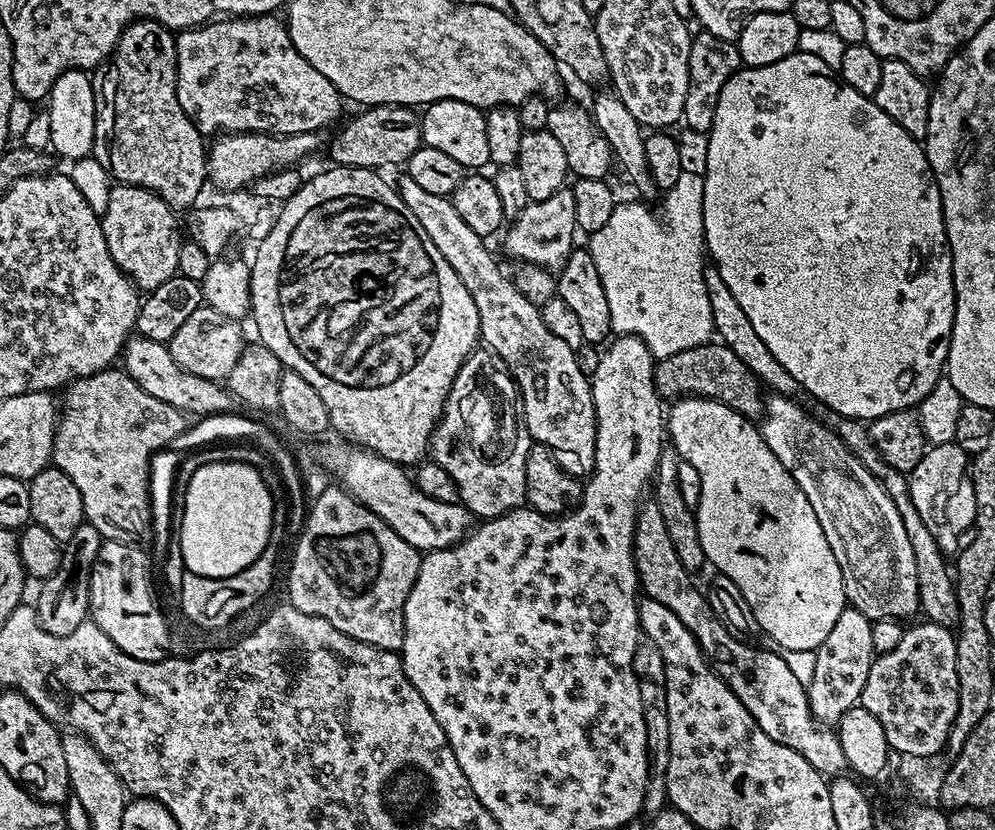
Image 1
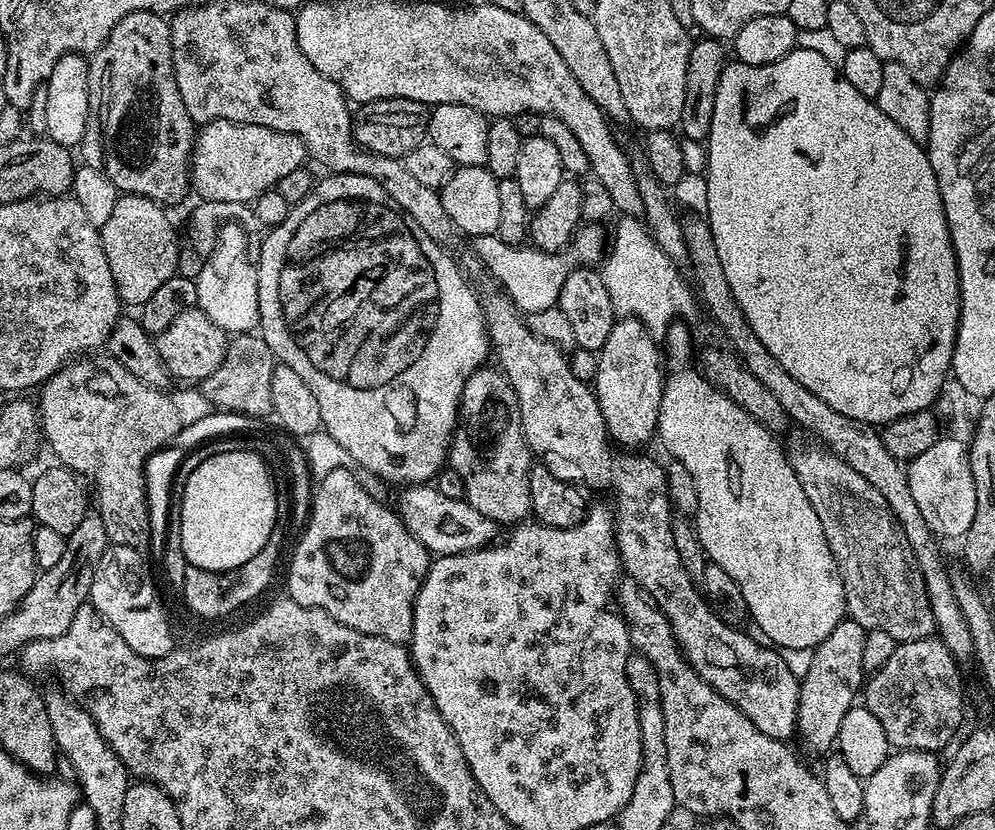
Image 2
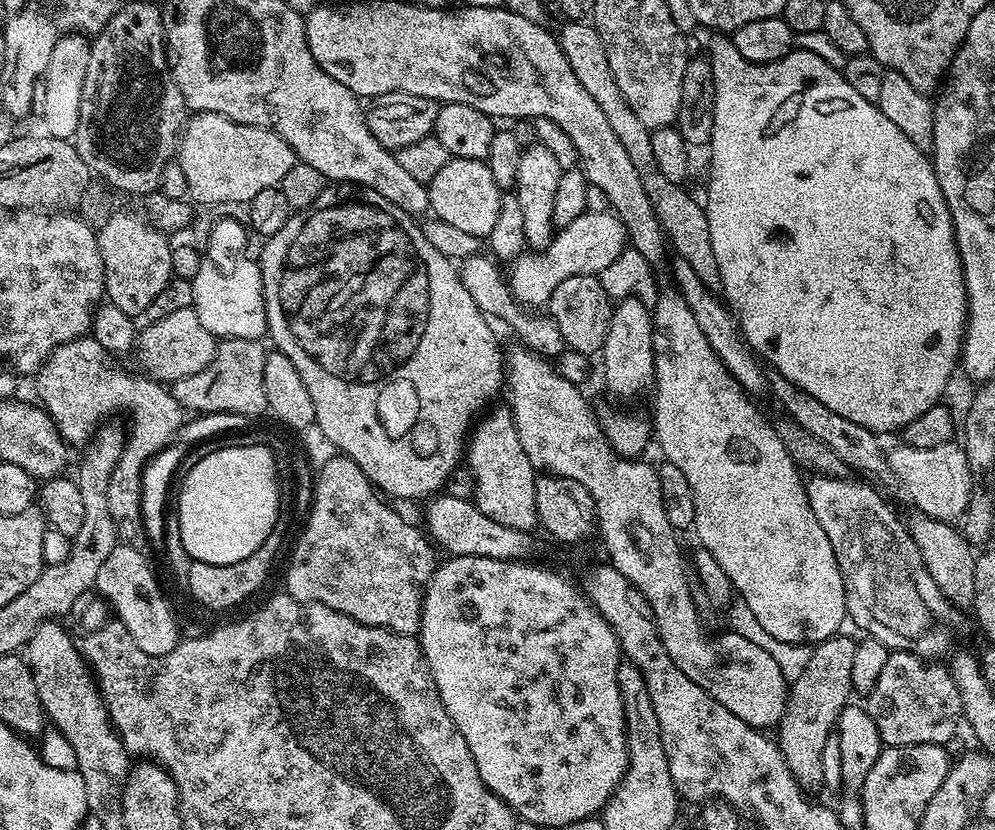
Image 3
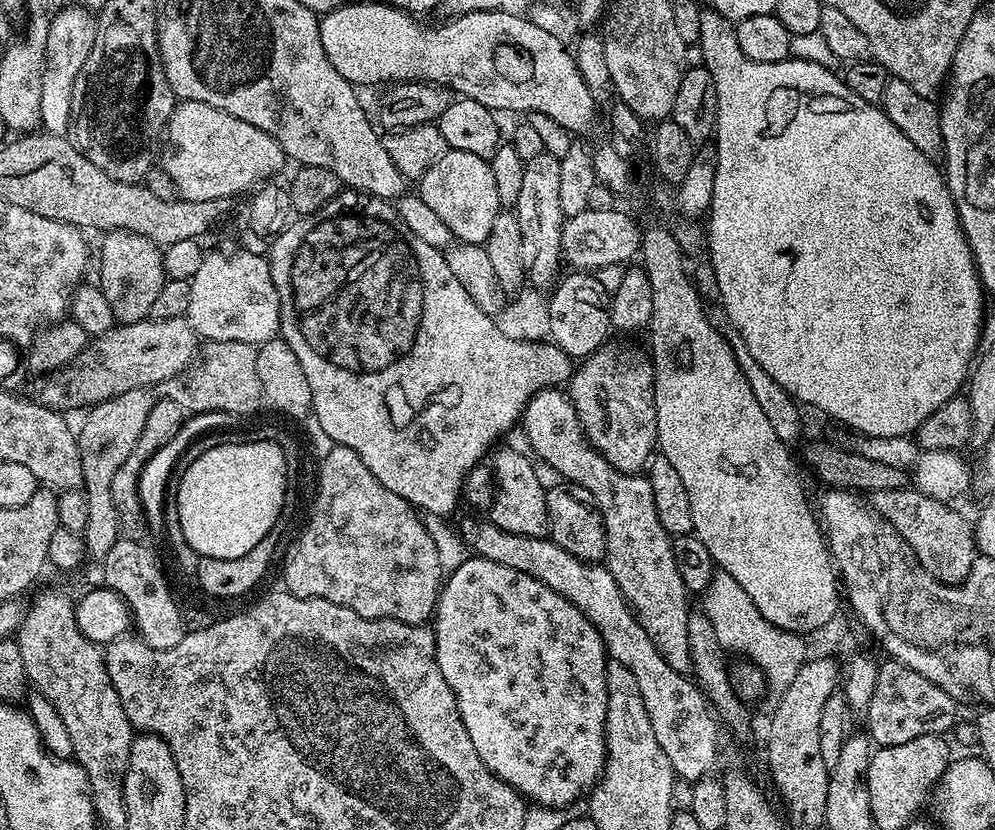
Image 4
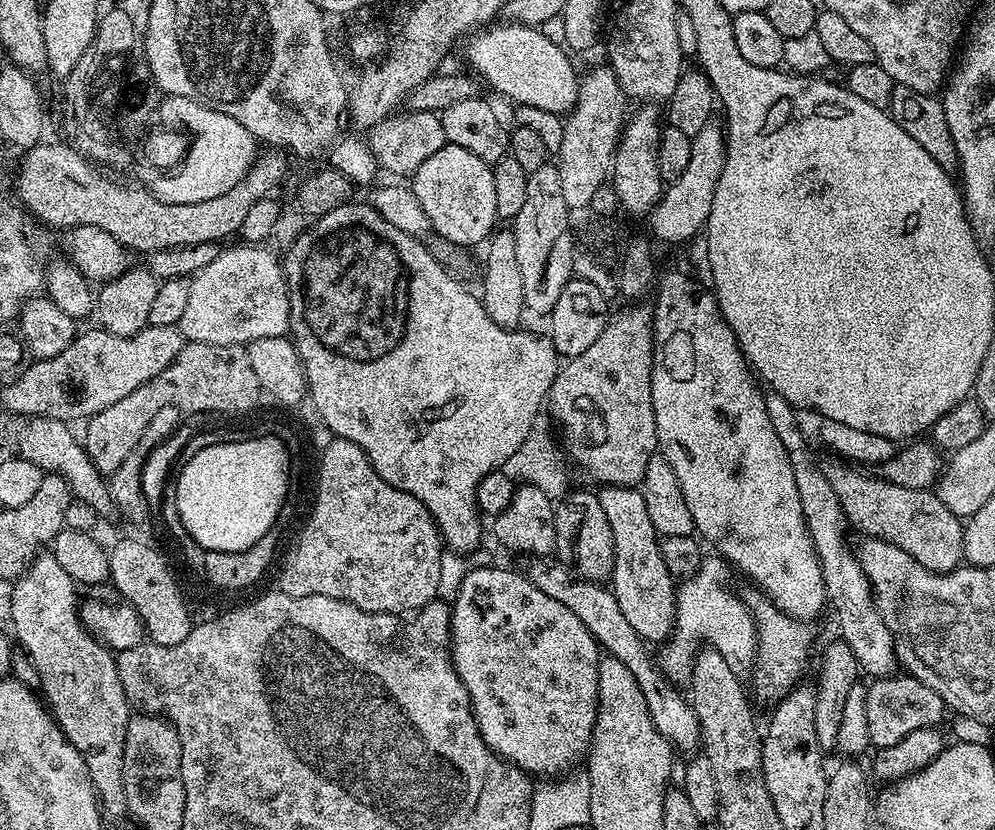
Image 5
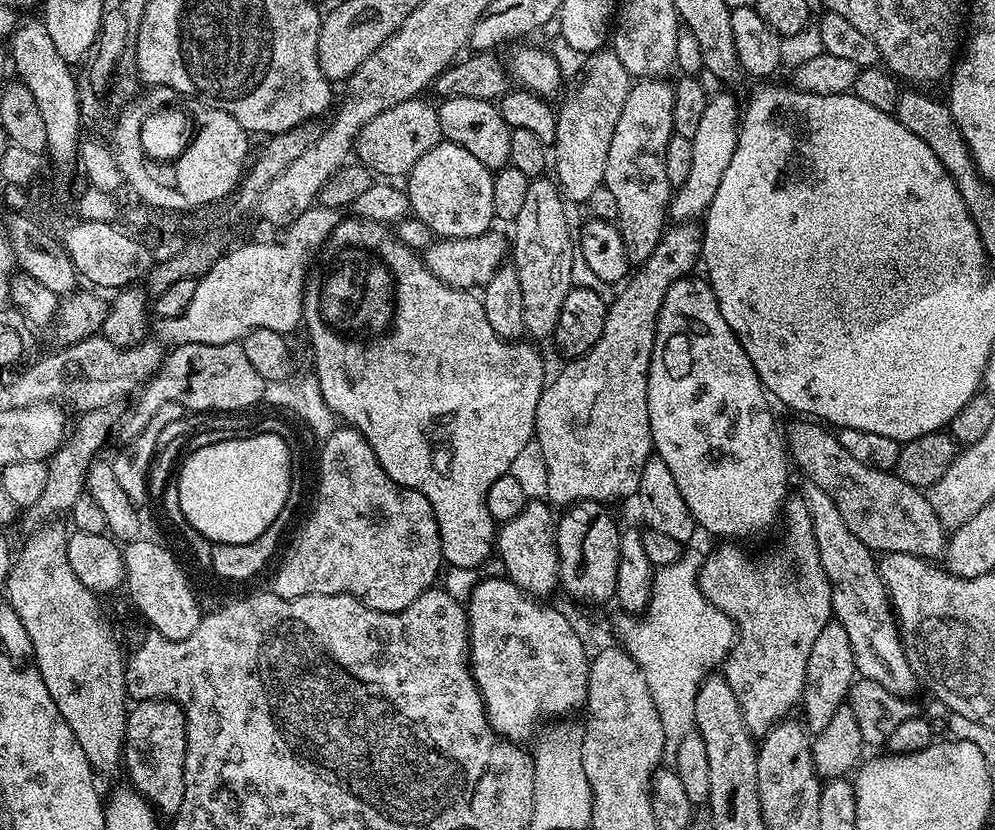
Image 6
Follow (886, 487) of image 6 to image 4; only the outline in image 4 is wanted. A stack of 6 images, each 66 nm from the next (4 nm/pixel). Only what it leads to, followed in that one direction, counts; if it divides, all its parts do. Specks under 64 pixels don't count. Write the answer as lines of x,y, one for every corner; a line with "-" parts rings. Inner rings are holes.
912,486
871,493
870,507
906,538
920,565
938,582
961,584
970,574
978,555
974,528
952,509
955,507
917,492

